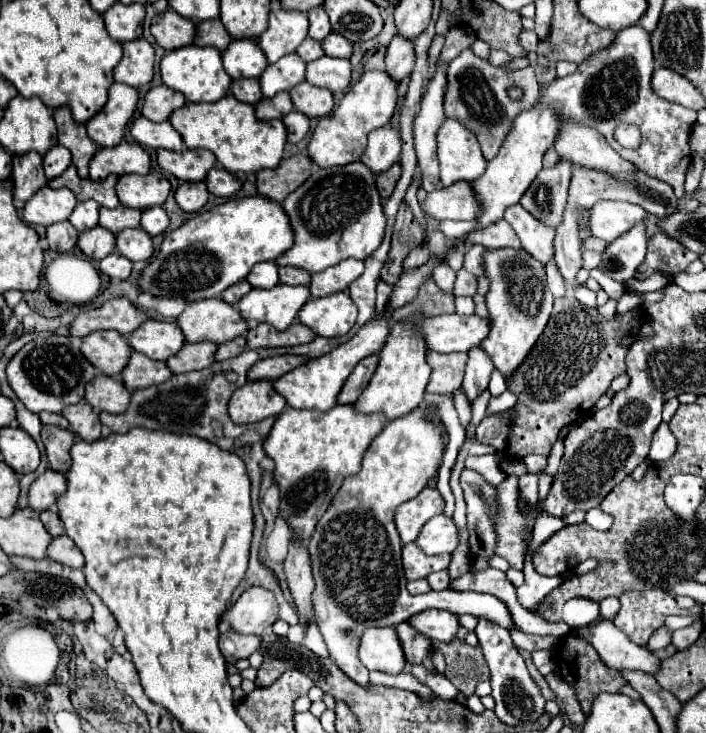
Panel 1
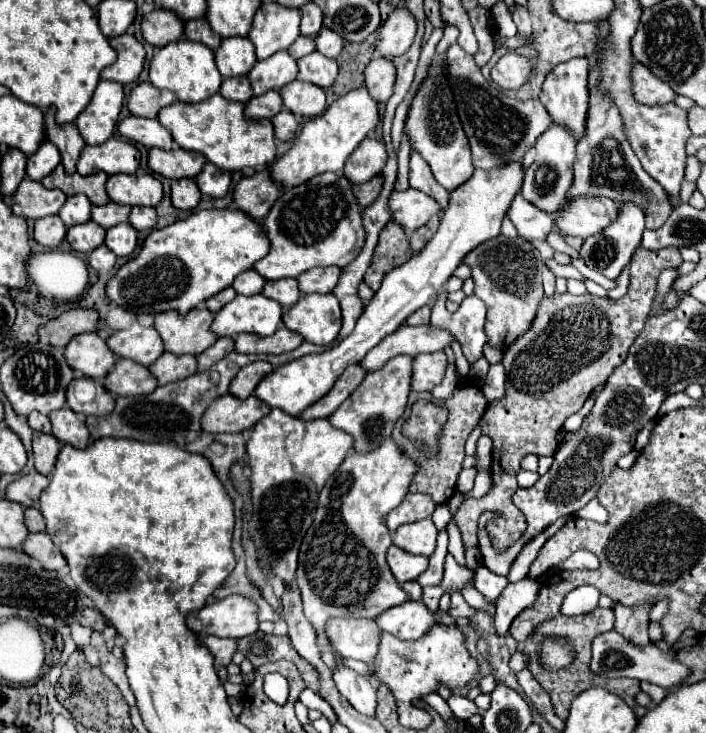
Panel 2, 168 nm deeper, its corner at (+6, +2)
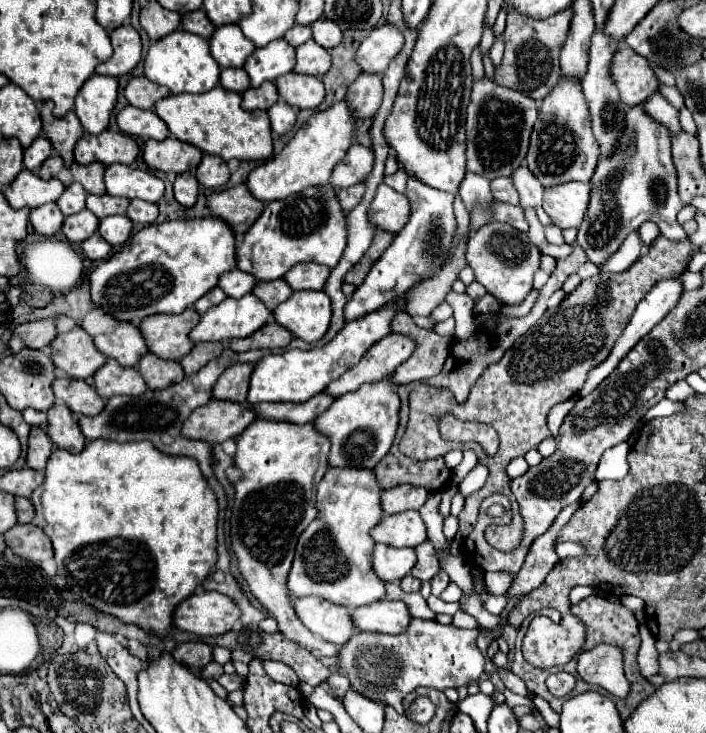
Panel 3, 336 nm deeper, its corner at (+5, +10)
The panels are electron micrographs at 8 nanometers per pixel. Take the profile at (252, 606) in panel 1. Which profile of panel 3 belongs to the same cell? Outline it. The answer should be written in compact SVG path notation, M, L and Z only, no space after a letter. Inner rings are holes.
M204 591L190 595L176 607L174 627L198 637L214 637L234 629L240 623L240 615L230 597L218 591Z

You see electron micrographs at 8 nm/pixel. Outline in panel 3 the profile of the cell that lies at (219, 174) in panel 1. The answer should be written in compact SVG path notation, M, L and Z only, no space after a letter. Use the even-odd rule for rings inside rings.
M204 155L198 169L196 169L196 179L200 181L202 187L216 189L228 183L230 171L226 167L226 161L222 161L216 155Z

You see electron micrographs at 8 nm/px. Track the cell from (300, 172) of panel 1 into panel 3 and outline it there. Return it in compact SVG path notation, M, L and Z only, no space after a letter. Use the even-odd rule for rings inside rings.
M244 183L220 193L212 193L208 197L210 213L224 219L236 235L244 235L252 227L264 205L266 203L250 195L250 189Z

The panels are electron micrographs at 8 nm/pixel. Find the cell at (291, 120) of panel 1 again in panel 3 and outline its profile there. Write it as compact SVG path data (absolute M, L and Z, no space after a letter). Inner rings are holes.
M282 99L268 109L268 117L270 117L272 131L276 131L278 135L290 133L294 129L294 125L296 125L296 111L294 111L294 107L286 105L286 101L282 101Z

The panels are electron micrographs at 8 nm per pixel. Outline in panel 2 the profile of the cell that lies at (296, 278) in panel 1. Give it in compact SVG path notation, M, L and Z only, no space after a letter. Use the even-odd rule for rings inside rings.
M281 279L281 281L267 281L263 291L265 297L277 301L283 309L289 309L291 305L295 305L301 297L299 287L297 287L297 279Z

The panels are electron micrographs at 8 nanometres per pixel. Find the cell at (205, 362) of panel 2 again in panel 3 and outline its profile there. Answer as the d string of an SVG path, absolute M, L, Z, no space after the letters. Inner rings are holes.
M196 343L194 349L180 359L180 365L184 367L186 375L190 375L202 369L208 361L212 361L220 353L222 353L222 343Z

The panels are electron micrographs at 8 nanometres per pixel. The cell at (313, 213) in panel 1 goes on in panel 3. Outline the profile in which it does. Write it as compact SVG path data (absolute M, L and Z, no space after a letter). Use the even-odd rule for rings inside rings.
M328 183L324 187L310 187L294 197L272 201L264 207L262 215L240 239L236 259L238 269L254 275L260 281L272 281L284 277L290 267L298 263L320 263L334 267L338 265L346 249L346 213L338 205L336 189Z

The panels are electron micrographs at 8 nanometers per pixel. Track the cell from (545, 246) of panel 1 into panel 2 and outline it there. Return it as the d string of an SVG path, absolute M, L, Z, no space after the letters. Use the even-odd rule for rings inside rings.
M517 193L515 199L511 201L507 215L515 223L519 235L529 241L535 241L535 239L543 241L547 237L547 233L553 229L553 217L549 213L537 209L521 193Z

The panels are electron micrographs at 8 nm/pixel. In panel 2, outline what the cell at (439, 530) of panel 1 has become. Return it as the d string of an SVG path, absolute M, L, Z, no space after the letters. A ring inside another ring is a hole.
M421 519L421 521L413 521L413 523L405 523L401 525L395 533L393 533L393 545L397 545L399 549L411 553L411 555L425 555L429 557L435 549L435 541L437 541L437 527L431 519Z

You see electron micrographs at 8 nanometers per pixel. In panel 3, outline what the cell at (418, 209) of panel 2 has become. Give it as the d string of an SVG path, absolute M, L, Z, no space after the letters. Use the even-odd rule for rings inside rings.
M382 183L370 205L370 219L378 229L386 229L396 235L410 219L410 201L406 201L404 193Z

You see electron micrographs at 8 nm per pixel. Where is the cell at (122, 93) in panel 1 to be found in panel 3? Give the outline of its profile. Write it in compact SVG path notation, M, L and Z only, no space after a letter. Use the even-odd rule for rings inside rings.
M92 75L76 97L76 115L90 135L102 133L108 123L118 97L118 81L108 75Z

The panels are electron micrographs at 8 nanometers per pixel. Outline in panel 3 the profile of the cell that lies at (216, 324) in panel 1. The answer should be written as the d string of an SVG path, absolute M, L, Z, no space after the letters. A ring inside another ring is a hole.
M188 307L180 315L150 315L140 323L140 331L152 353L162 359L180 361L194 347L194 341L190 341L190 331L198 321L198 311Z

